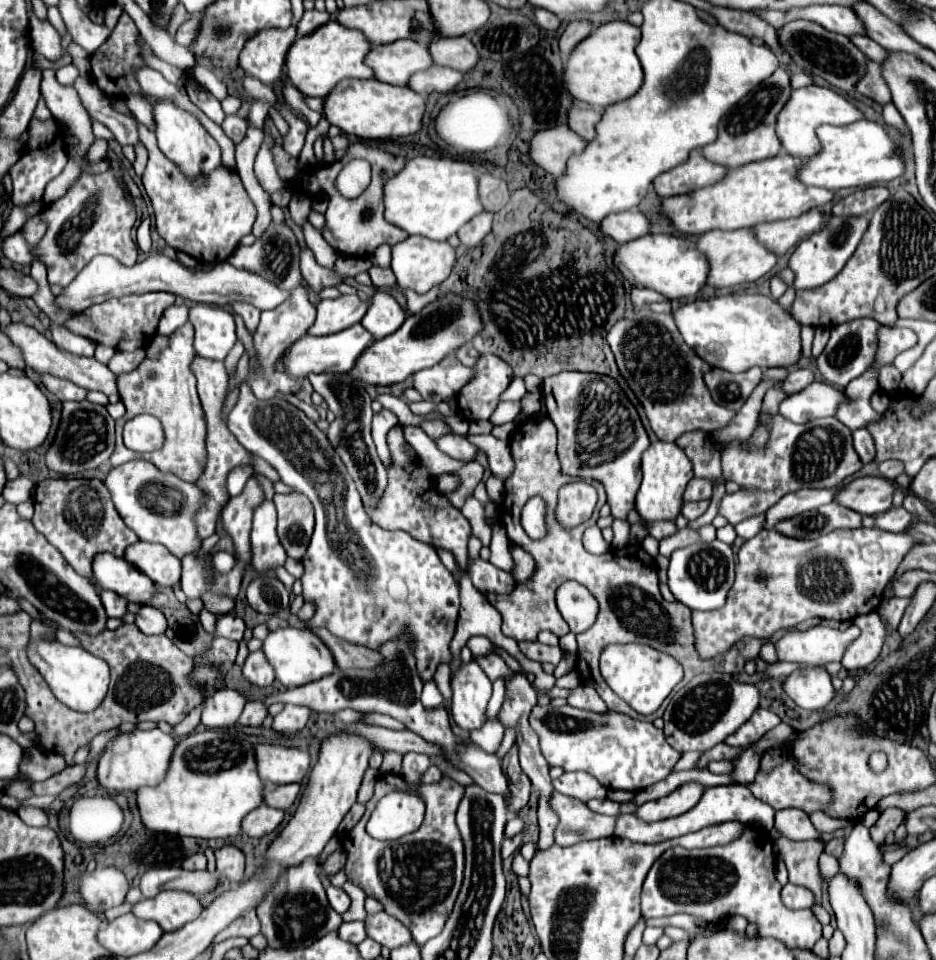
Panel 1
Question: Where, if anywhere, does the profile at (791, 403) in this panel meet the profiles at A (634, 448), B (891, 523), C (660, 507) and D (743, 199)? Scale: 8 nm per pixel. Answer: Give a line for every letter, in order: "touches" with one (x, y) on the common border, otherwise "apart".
A: apart
B: apart
C: apart
D: apart

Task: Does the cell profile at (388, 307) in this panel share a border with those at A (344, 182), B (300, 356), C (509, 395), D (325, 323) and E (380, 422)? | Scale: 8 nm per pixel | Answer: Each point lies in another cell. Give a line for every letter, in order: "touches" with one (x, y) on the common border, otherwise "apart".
A: apart
B: touches (368, 331)
C: apart
D: touches (366, 311)
E: apart

